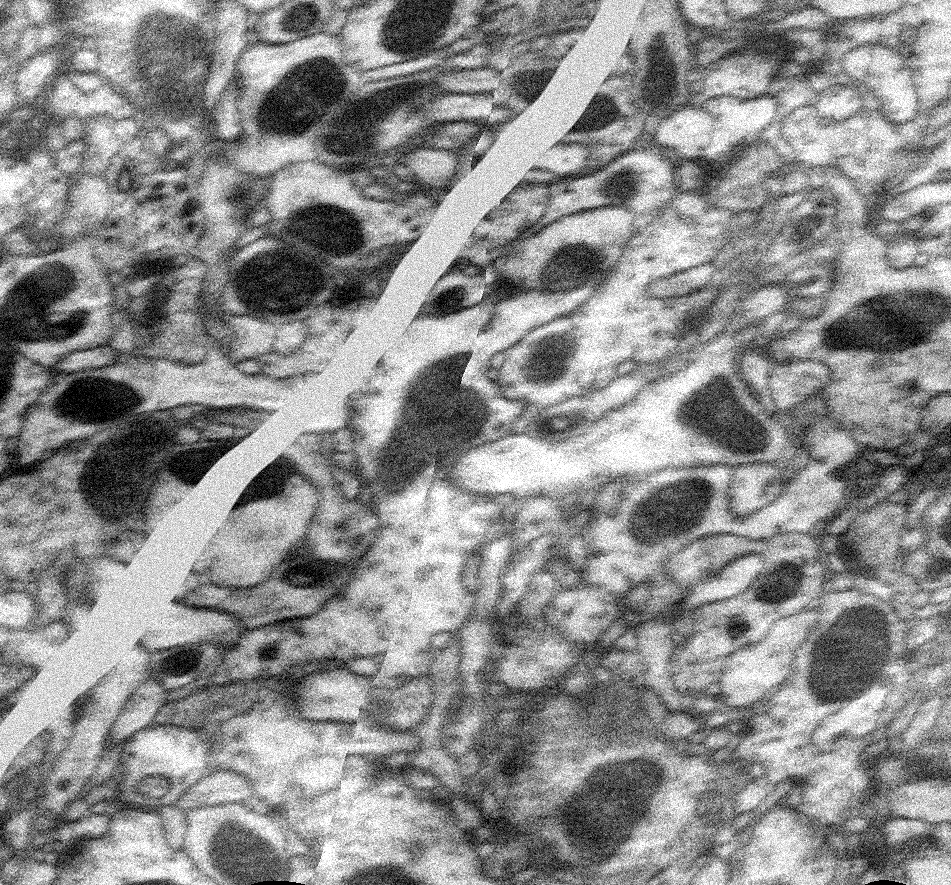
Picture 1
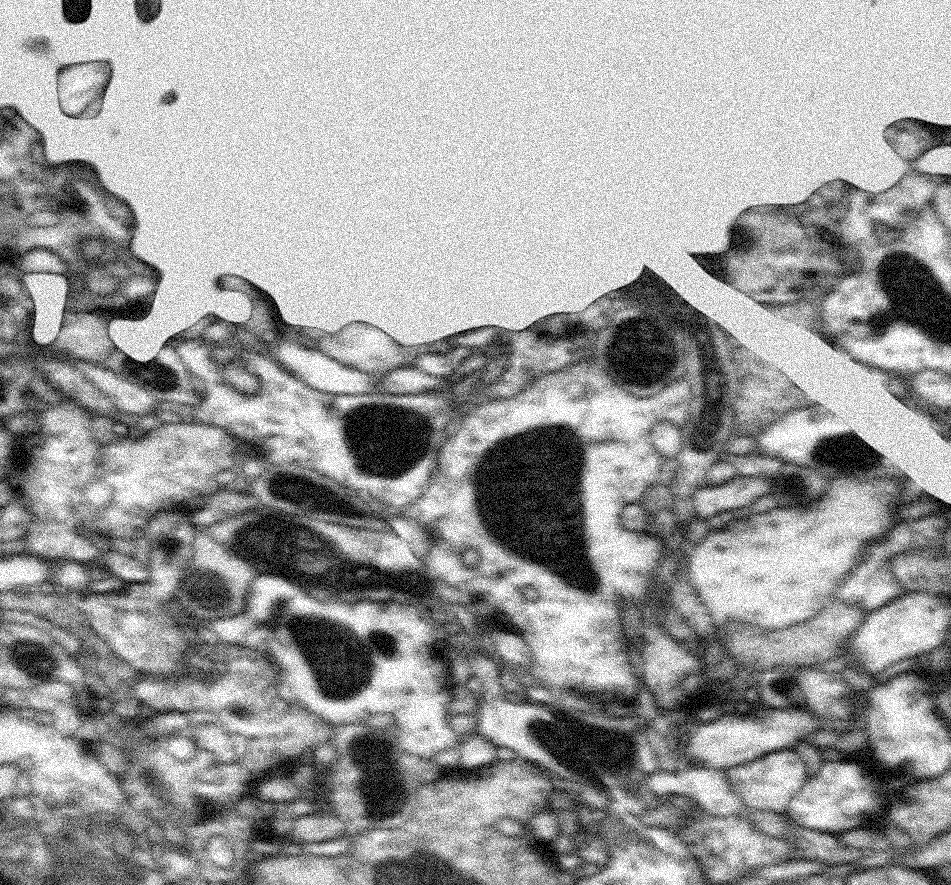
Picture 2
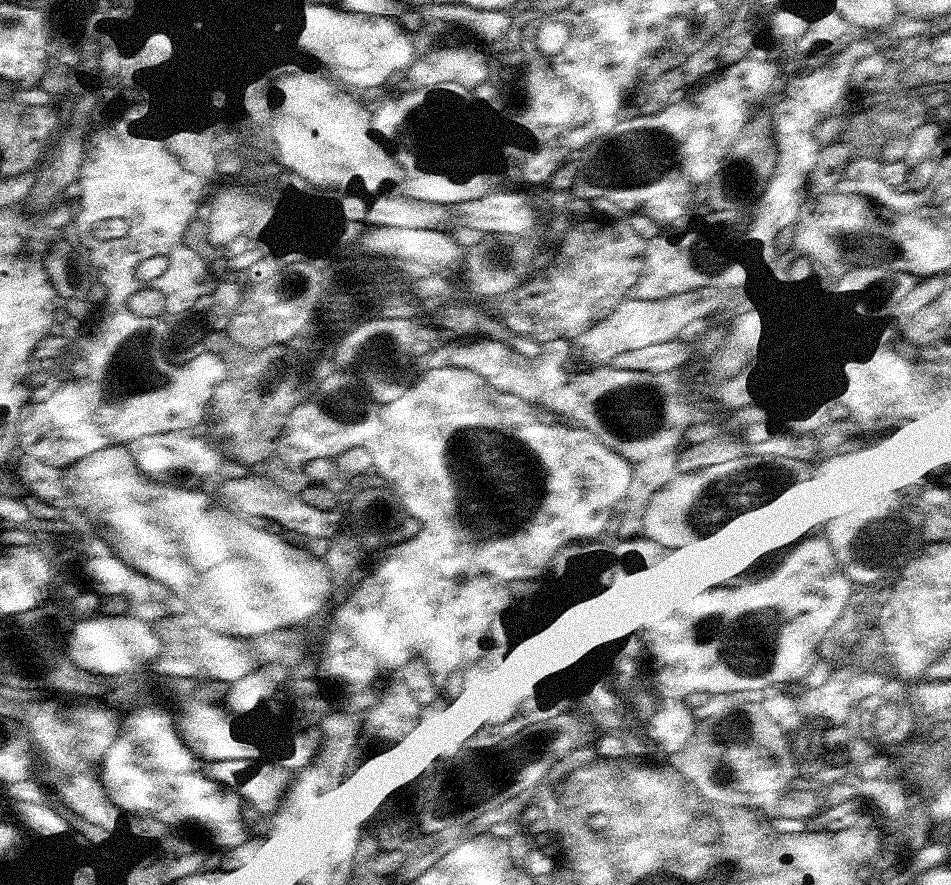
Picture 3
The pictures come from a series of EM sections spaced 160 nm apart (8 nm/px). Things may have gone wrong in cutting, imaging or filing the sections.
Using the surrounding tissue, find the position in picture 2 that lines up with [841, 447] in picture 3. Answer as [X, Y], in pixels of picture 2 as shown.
[205, 514]

